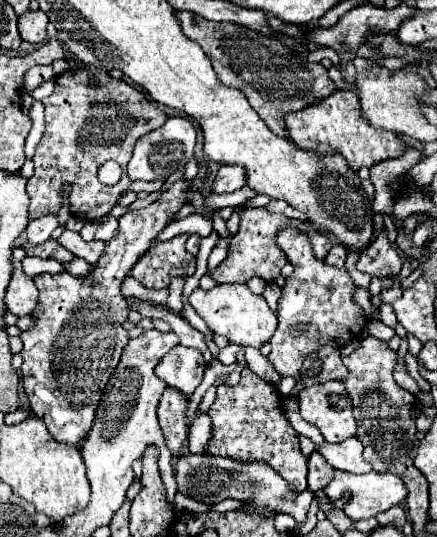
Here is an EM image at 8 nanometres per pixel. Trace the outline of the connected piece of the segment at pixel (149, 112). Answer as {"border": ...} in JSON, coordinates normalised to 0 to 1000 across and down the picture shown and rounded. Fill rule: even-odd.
{"border":[[[220,123],[192,130],[151,130],[124,145],[124,171],[96,186],[105,201],[105,238],[101,253],[82,272],[78,287],[78,328],[64,335],[64,365],[69,365],[69,410],[82,410],[105,399],[133,399],[142,372],[142,346],[160,343],[165,358],[156,361],[160,399],[183,410],[224,410],[243,402],[261,384],[270,365],[288,354],[307,358],[362,358],[375,335],[320,339],[297,335],[288,320],[279,320],[279,335],[261,346],[243,346],[224,339],[224,313],[243,298],[270,302],[288,313],[307,268],[334,246],[371,235],[384,220],[352,190],[334,182],[334,175],[284,149],[256,145],[247,134],[220,134]],[[201,142],[238,153],[233,160],[197,160],[192,149]]]}

